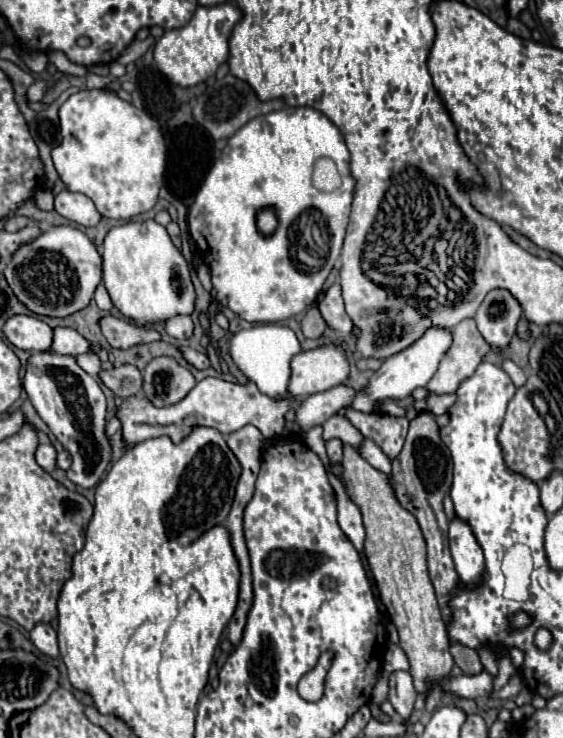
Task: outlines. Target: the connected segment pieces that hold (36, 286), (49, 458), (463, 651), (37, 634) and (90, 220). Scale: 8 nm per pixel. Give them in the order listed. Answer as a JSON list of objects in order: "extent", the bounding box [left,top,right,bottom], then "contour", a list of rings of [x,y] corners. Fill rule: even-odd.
[{"extent":[5,226,101,318],"contour":[[[53,226],[41,232],[35,240],[19,246],[19,250],[13,254],[13,264],[5,268],[5,280],[13,290],[13,294],[17,296],[17,300],[33,314],[65,318],[89,306],[95,288],[101,284],[101,256],[95,244],[81,230],[71,226]]]},{"extent":[35,444,55,472],"contour":[[[39,444],[35,452],[35,460],[43,470],[51,472],[55,468],[55,448],[51,444]]]},{"extent":[451,642,483,674],"contour":[[[451,642],[451,656],[455,660],[455,664],[465,672],[465,674],[477,674],[483,666],[479,662],[479,656],[475,650],[467,648],[465,644],[459,642]]]},{"extent":[31,624,59,658],"contour":[[[39,624],[35,630],[31,630],[31,642],[37,646],[37,650],[49,658],[59,656],[57,648],[57,632],[49,624]]]},{"extent":[55,190,101,226],"contour":[[[63,190],[55,196],[55,212],[65,216],[67,220],[77,222],[79,226],[97,226],[101,214],[95,210],[95,204],[85,194],[75,194]]]}]

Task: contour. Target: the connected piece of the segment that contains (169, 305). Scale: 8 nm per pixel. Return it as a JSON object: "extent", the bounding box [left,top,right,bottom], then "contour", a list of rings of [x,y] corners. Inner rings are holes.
{"extent":[103,220,195,324],"contour":[[[155,220],[143,222],[125,222],[121,226],[113,226],[103,242],[103,284],[113,300],[113,304],[127,318],[137,324],[147,322],[163,322],[175,314],[191,314],[195,302],[195,290],[191,284],[191,276],[187,270],[187,262],[183,254],[173,246],[167,230]]]}

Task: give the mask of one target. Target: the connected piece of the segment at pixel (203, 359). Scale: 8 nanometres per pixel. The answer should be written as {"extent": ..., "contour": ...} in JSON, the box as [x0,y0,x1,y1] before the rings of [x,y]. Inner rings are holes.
{"extent":[179,346,209,370],"contour":[[[179,346],[179,352],[183,354],[183,358],[185,358],[193,368],[197,368],[197,370],[209,368],[209,358],[207,358],[207,354],[197,352],[197,350],[189,348],[189,346]]]}

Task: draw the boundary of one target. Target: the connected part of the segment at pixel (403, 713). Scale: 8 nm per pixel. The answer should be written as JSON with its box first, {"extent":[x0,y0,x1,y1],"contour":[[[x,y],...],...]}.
{"extent":[389,672,417,722],"contour":[[[393,672],[389,680],[389,702],[403,722],[409,722],[413,714],[413,704],[417,698],[417,690],[413,686],[413,678],[409,672]]]}

